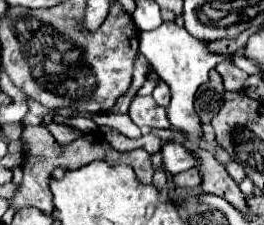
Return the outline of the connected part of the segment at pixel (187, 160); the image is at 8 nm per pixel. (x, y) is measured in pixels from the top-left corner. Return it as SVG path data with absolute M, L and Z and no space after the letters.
M164 143L160 147L160 155L162 155L162 163L164 163L164 171L168 173L180 173L186 169L192 169L198 161L178 143Z

